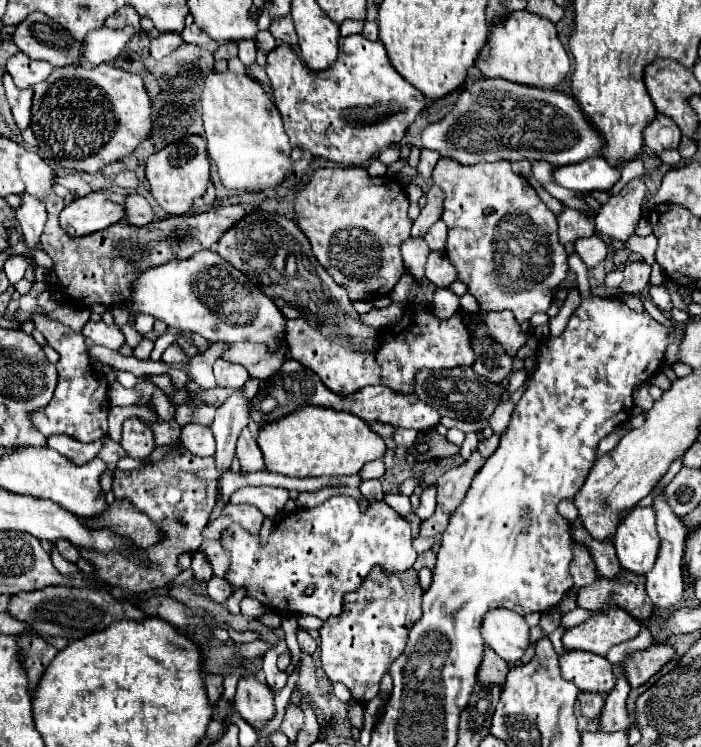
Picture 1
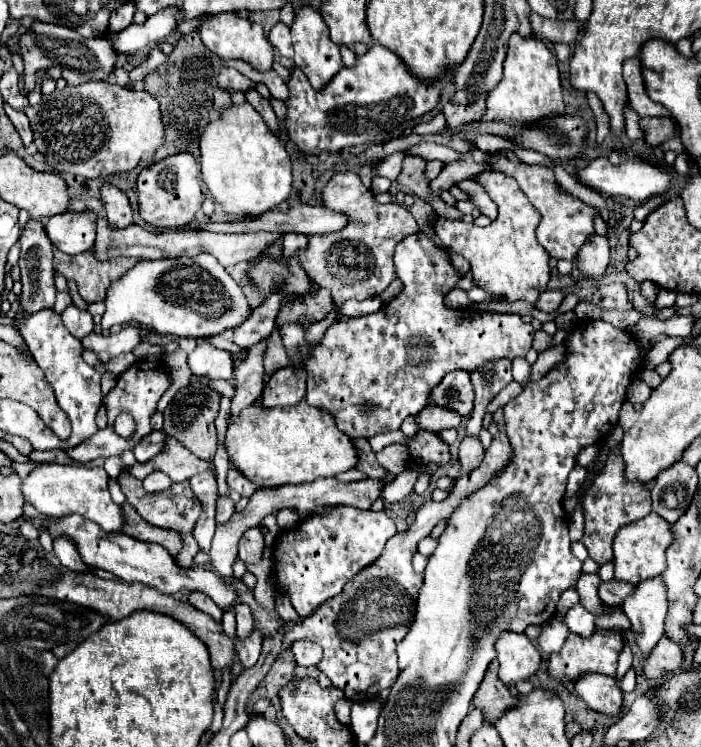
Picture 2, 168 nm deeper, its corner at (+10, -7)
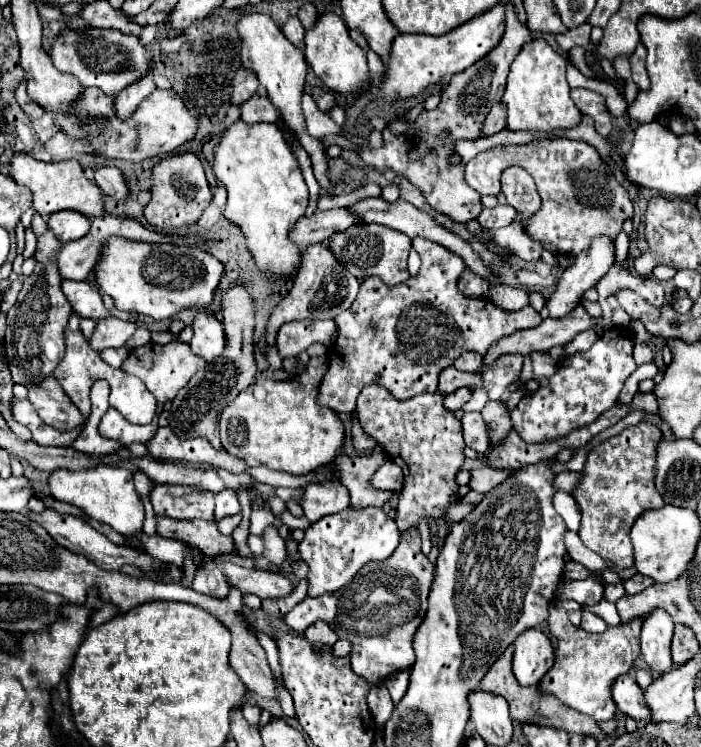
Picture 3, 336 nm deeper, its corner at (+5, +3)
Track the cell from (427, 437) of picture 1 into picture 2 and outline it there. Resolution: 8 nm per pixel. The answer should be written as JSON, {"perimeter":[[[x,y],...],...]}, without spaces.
{"perimeter":[[[390,444],[376,452],[380,466],[384,466],[392,474],[400,474],[408,468],[408,448],[404,444]]]}

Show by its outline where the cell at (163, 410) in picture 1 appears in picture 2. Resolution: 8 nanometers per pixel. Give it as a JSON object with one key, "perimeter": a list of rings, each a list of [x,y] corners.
{"perimeter":[[[170,436],[166,438],[166,450],[160,456],[156,456],[154,460],[150,460],[146,464],[134,464],[130,468],[130,474],[144,480],[148,474],[152,474],[156,470],[166,472],[174,482],[184,482],[206,470],[210,470],[216,476],[212,462],[200,460],[198,456],[194,456],[186,448],[182,448],[182,444],[178,444],[178,440],[174,440]]]}

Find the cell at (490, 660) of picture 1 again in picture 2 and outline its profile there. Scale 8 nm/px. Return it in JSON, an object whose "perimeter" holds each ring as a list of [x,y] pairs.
{"perimeter":[[[494,660],[488,666],[478,692],[474,694],[472,706],[482,710],[488,722],[496,722],[498,718],[502,718],[502,714],[506,714],[516,704],[518,698],[502,684],[502,680],[498,680],[498,660]]]}

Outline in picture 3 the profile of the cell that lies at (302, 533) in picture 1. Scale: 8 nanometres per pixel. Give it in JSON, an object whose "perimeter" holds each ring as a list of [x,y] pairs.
{"perimeter":[[[345,508],[337,514],[323,516],[305,530],[305,538],[299,544],[299,556],[309,566],[309,588],[307,596],[321,596],[325,592],[335,592],[349,584],[359,568],[371,560],[383,560],[393,554],[401,538],[397,524],[381,508]]]}

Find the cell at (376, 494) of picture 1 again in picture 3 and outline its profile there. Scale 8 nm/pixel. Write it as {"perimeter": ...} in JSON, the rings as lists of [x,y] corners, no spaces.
{"perimeter":[[[385,462],[373,476],[371,486],[379,490],[395,490],[399,492],[403,488],[403,470],[395,462]]]}

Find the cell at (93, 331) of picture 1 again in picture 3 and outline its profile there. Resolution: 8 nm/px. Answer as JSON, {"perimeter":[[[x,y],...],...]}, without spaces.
{"perimeter":[[[65,280],[61,288],[63,288],[63,294],[67,296],[73,312],[77,312],[81,318],[99,320],[99,318],[107,316],[107,308],[103,306],[101,294],[95,288],[91,288],[87,282]]]}

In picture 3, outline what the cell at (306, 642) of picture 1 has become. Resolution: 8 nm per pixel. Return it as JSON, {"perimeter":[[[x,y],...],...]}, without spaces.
{"perimeter":[[[315,622],[313,626],[307,628],[305,632],[305,638],[309,640],[309,644],[335,644],[337,638],[335,638],[335,632],[331,632],[331,628],[325,624],[325,622]]]}

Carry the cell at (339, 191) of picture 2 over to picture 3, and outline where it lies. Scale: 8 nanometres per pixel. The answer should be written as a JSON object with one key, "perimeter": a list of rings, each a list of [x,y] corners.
{"perimeter":[[[341,230],[327,238],[327,246],[337,262],[347,268],[347,272],[351,272],[357,280],[377,276],[387,286],[397,286],[409,278],[407,254],[411,250],[411,238],[399,230]]]}

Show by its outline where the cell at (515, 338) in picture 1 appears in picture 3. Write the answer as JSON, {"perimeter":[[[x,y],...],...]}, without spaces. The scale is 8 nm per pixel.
{"perimeter":[[[415,236],[413,248],[421,256],[421,268],[413,280],[407,280],[405,284],[391,288],[391,286],[383,286],[379,278],[367,278],[361,282],[359,294],[351,304],[351,308],[335,318],[337,340],[331,348],[329,368],[319,386],[319,404],[329,406],[336,413],[355,412],[357,396],[367,384],[383,384],[401,402],[423,392],[435,392],[439,374],[447,366],[451,366],[463,352],[477,352],[485,356],[493,344],[513,334],[515,330],[539,326],[541,316],[531,306],[515,314],[515,312],[501,310],[487,298],[473,300],[459,294],[457,280],[465,270],[465,262],[455,252],[447,250],[443,244],[437,244],[429,238]]]}

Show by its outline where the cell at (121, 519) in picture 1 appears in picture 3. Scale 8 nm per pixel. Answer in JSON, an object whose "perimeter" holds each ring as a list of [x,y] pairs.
{"perimeter":[[[157,516],[157,534],[191,542],[191,546],[201,550],[205,556],[219,556],[235,550],[233,538],[219,534],[217,522],[173,520],[167,516]]]}

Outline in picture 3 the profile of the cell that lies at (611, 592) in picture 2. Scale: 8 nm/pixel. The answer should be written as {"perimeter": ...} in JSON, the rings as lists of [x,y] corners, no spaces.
{"perimeter":[[[635,574],[635,576],[631,576],[629,580],[625,580],[625,582],[623,582],[623,588],[625,588],[625,594],[627,594],[627,596],[631,596],[631,594],[637,594],[637,592],[645,590],[645,588],[647,588],[647,586],[651,586],[651,584],[653,584],[653,580],[651,580],[651,578],[641,576],[641,574]]]}

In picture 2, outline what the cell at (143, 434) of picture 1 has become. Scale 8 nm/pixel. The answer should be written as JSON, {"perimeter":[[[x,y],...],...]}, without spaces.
{"perimeter":[[[150,432],[148,436],[142,438],[142,442],[138,446],[134,446],[134,456],[138,464],[144,464],[148,460],[152,460],[154,456],[158,456],[162,450],[166,448],[166,434],[164,432]]]}

